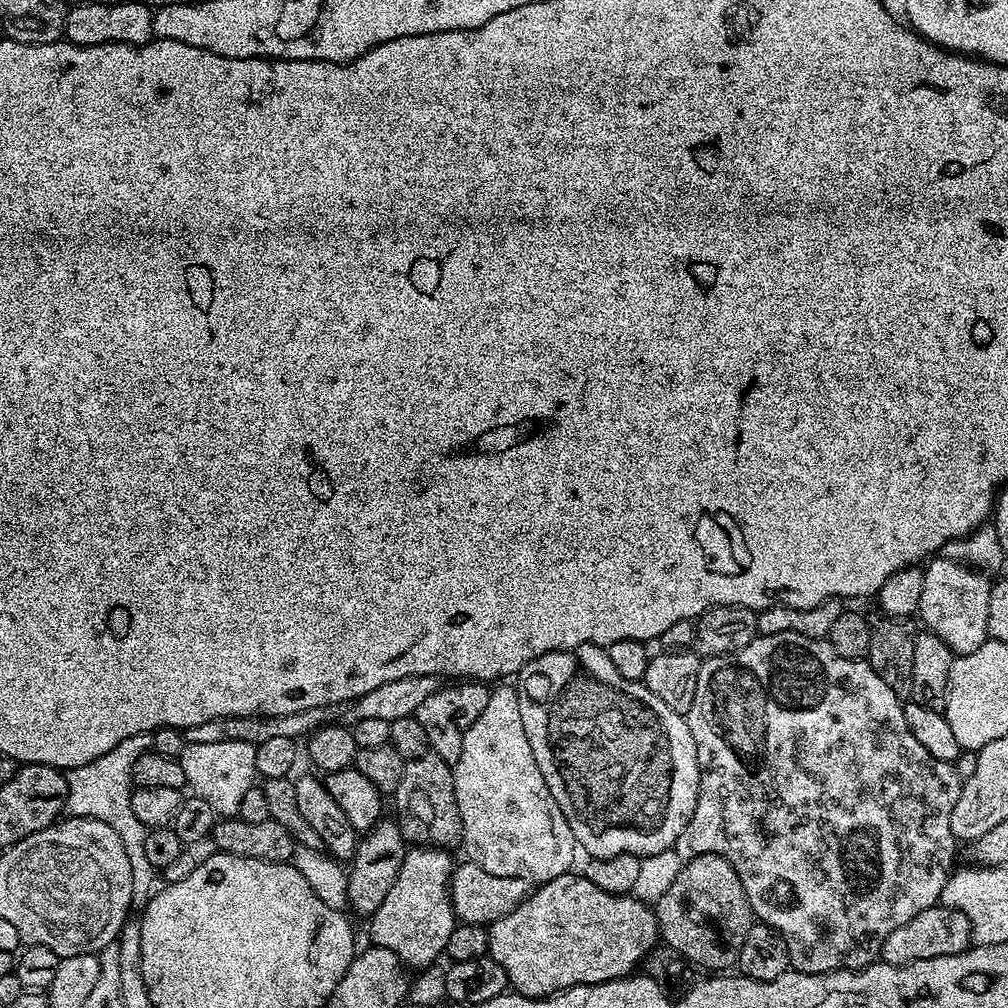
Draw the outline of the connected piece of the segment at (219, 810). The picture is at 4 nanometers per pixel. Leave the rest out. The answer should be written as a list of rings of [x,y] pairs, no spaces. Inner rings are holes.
[[[227,740],[226,742],[198,742],[185,743],[184,749],[178,757],[182,766],[185,785],[191,795],[202,798],[215,810],[217,817],[232,818],[239,813],[242,794],[254,786],[257,779],[254,766],[256,745],[247,744],[241,740]]]

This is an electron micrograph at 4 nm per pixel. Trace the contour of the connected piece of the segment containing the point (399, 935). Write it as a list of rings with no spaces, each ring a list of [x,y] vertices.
[[[409,847],[405,851],[404,861],[398,870],[398,878],[394,878],[394,886],[390,886],[390,894],[386,894],[386,898],[382,898],[382,906],[378,906],[376,913],[370,917],[370,924],[372,924],[371,943],[375,947],[390,950],[409,969],[427,969],[427,964],[431,960],[436,960],[439,956],[443,957],[450,942],[450,934],[458,923],[450,895],[454,860],[448,856],[451,855],[442,848]]]

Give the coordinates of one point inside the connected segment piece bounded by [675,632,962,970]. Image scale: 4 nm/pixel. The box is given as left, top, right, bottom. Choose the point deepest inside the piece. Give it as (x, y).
(789, 734)

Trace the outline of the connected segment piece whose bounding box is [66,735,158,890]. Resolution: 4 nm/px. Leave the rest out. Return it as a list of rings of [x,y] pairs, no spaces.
[[[147,735],[131,736],[126,738],[116,748],[111,748],[106,755],[89,764],[83,764],[71,769],[66,776],[66,808],[72,816],[89,816],[92,820],[106,822],[122,838],[122,846],[126,846],[126,858],[130,858],[130,870],[132,871],[132,887],[148,888],[152,879],[158,876],[157,869],[152,868],[146,858],[145,843],[147,831],[138,818],[134,818],[132,809],[132,767],[138,757],[149,751],[150,740]]]

